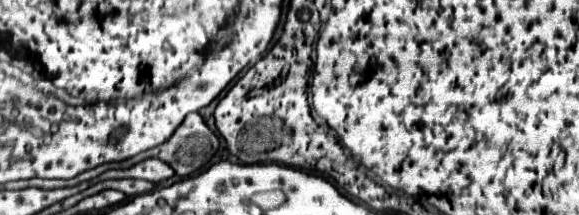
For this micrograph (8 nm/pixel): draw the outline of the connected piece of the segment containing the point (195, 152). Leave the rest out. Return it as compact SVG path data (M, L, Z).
M189 113L183 125L179 125L179 129L173 133L171 141L165 141L163 145L149 149L147 153L139 153L139 157L121 163L121 167L127 169L143 159L157 157L169 163L179 177L189 177L201 171L209 163L207 147L211 147L213 141L215 141L215 133L205 125L201 115Z

